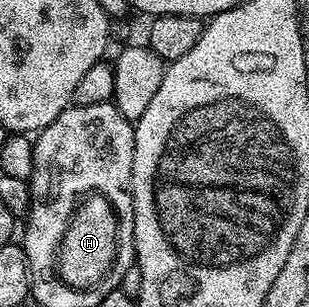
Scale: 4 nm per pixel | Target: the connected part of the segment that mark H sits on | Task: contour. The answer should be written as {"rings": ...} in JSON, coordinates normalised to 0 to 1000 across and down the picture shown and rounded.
{"rings":[[[330,635],[278,638],[249,671],[184,831],[188,896],[233,938],[317,932],[379,831],[379,700]]]}

